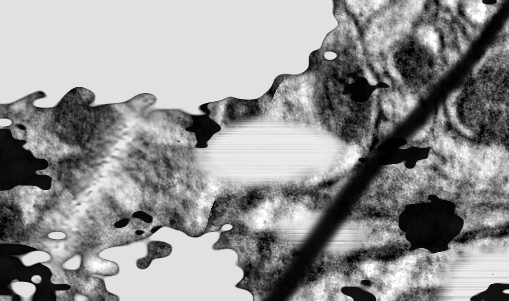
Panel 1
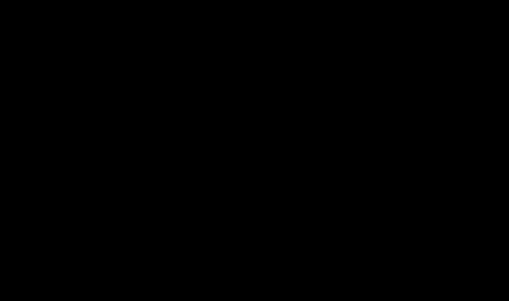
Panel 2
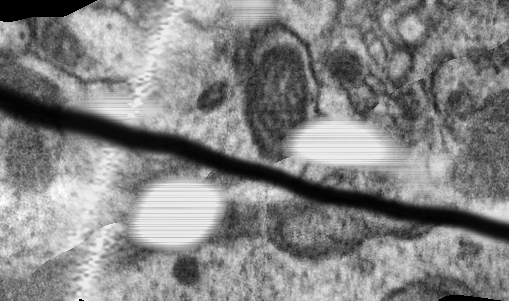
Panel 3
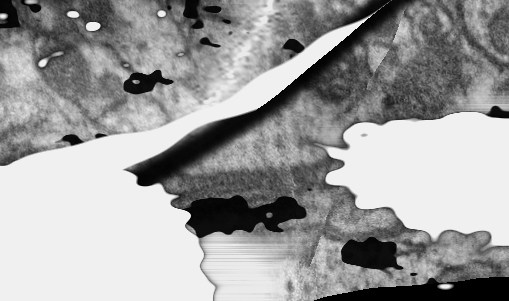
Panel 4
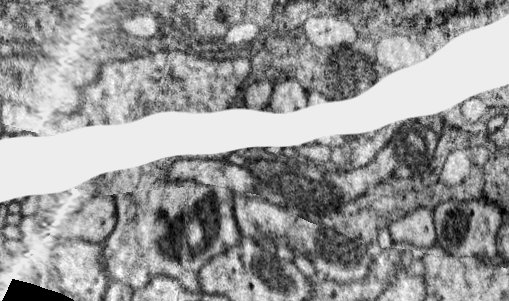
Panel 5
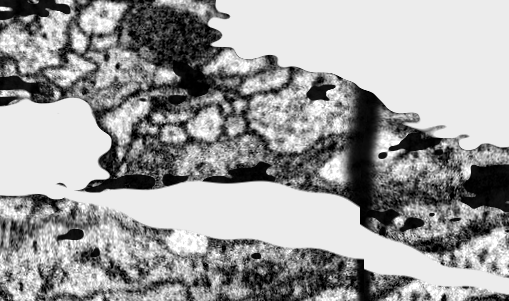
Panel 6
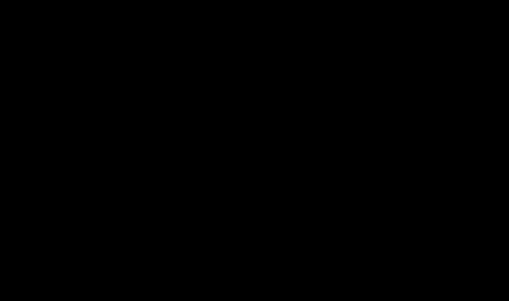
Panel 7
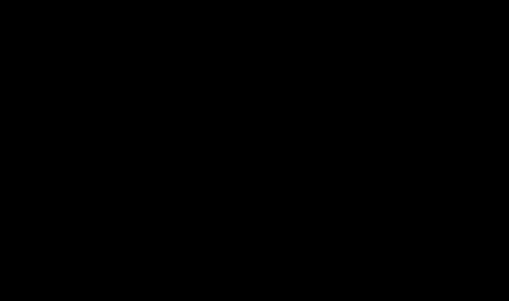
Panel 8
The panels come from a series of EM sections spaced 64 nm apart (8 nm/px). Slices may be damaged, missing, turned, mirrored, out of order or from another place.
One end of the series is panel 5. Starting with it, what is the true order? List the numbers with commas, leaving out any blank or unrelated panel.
5, 1, 6, 3, 4

